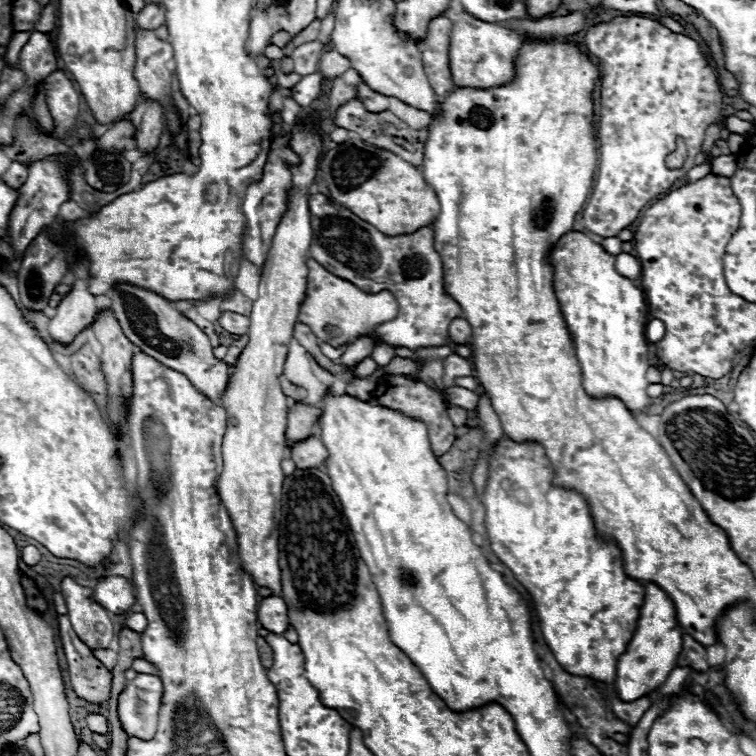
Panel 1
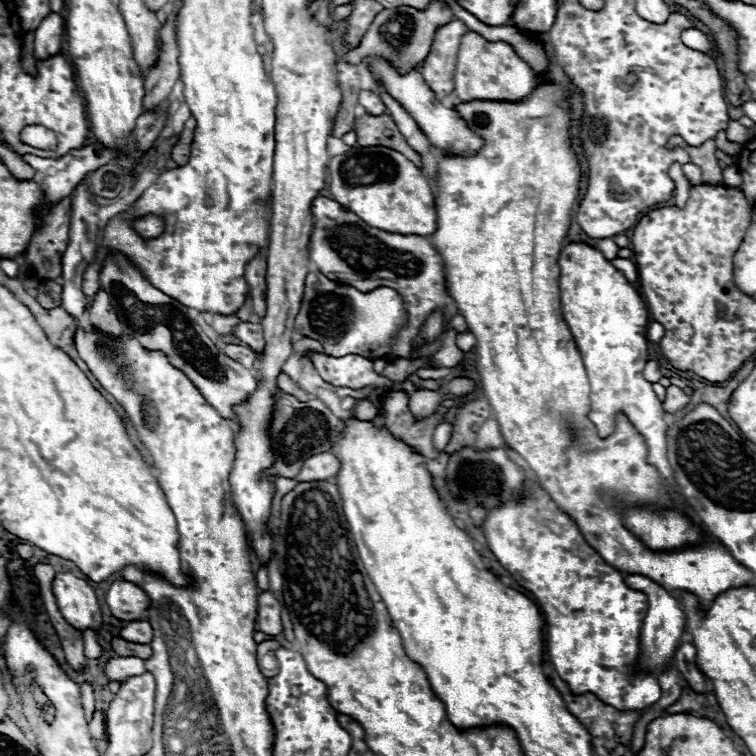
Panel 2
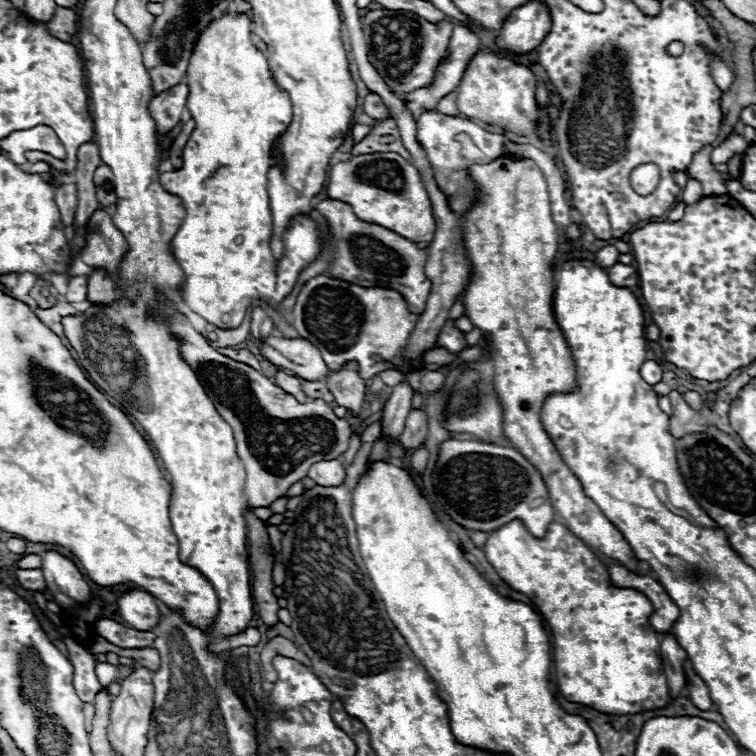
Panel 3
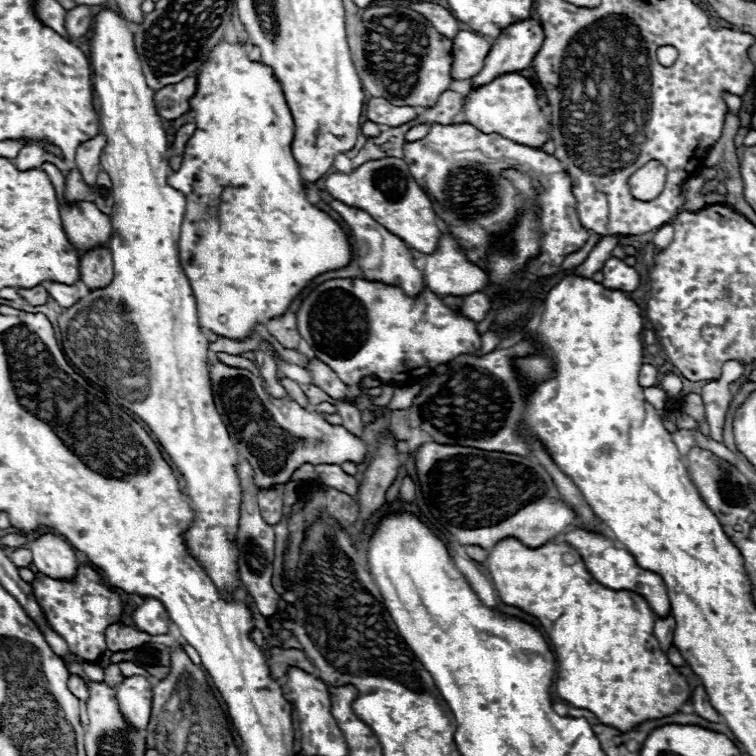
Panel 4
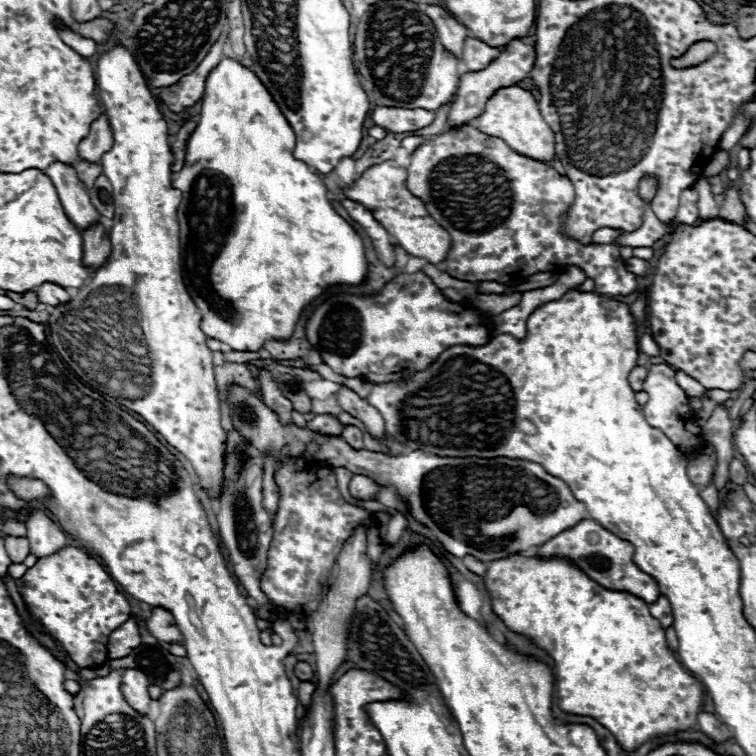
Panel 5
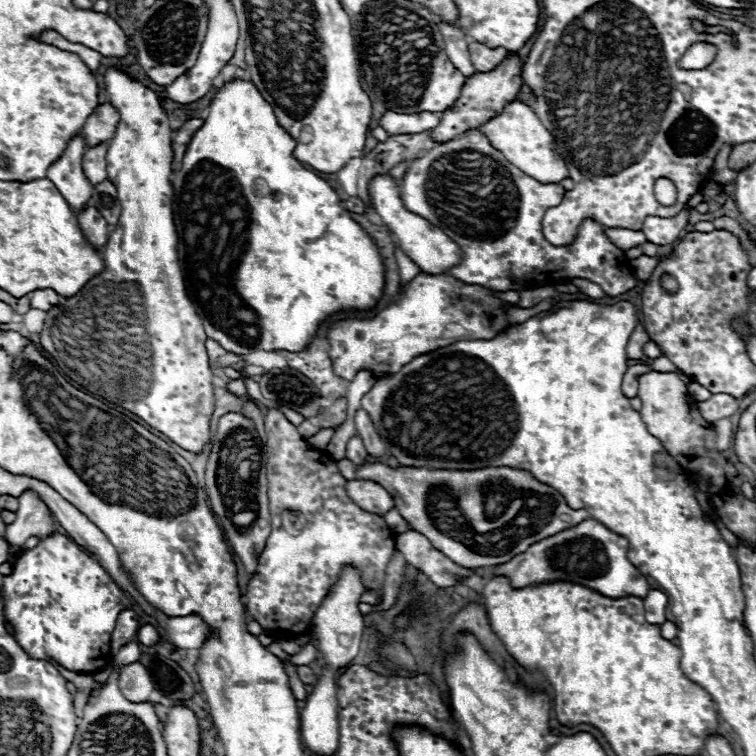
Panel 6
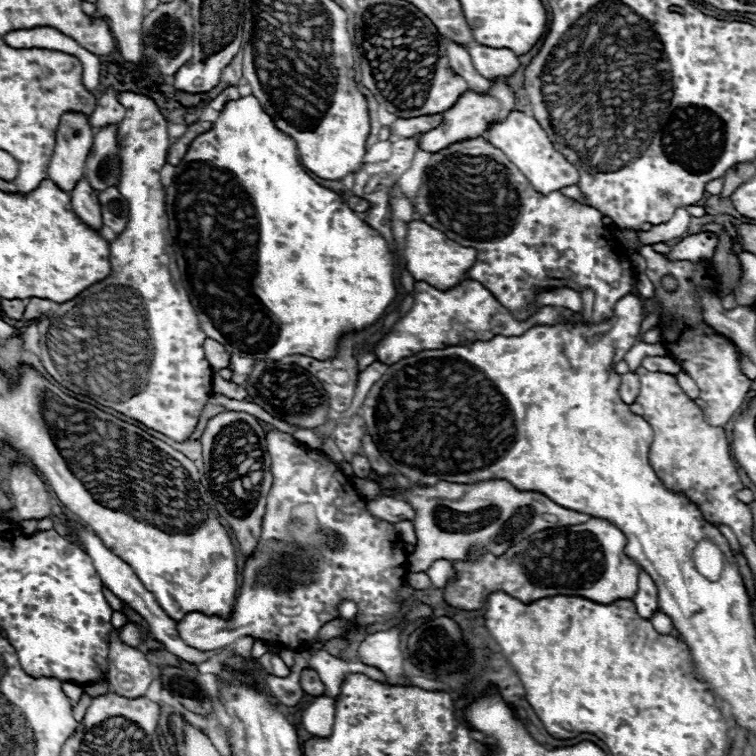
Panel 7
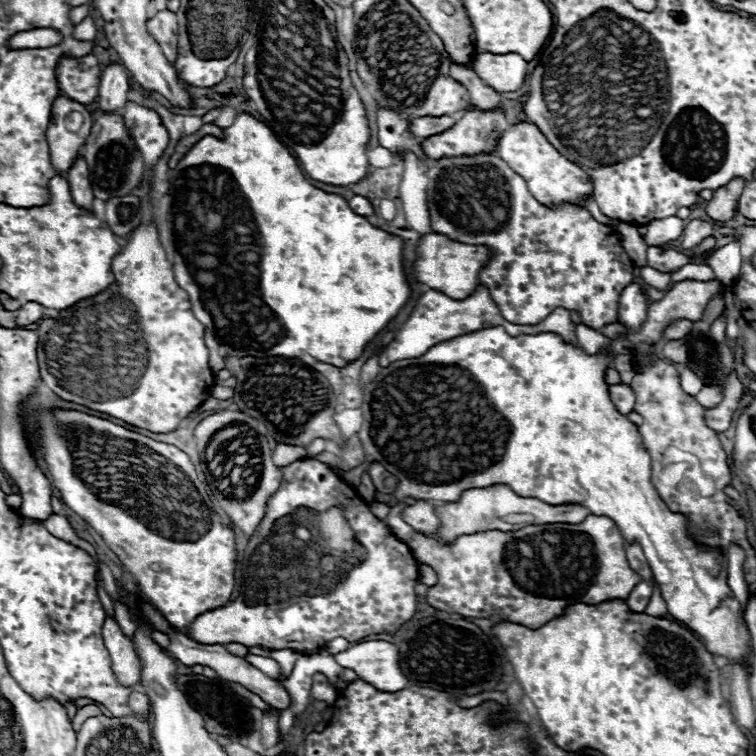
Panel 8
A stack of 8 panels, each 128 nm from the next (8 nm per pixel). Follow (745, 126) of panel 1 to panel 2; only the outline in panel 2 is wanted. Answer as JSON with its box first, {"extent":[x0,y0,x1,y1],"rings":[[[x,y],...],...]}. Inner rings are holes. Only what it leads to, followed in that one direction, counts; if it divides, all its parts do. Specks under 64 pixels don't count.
{"extent":[726,120,748,144],"rings":[[[730,120],[728,122],[728,128],[726,128],[726,138],[730,140],[730,142],[736,142],[736,144],[744,144],[744,142],[748,142],[748,130],[740,124],[740,122],[734,122],[734,120]]]}

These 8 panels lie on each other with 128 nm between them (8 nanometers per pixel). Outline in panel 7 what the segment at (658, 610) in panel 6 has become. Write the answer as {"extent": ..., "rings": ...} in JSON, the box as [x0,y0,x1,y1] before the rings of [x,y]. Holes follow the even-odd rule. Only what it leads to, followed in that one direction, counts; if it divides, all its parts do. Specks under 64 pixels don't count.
{"extent":[632,568,658,618],"rings":[[[640,568],[640,576],[638,576],[638,590],[636,596],[632,598],[636,612],[642,618],[650,618],[652,612],[658,608],[658,590],[654,586],[654,582],[650,580],[650,576],[646,576],[646,572],[642,572]]]}

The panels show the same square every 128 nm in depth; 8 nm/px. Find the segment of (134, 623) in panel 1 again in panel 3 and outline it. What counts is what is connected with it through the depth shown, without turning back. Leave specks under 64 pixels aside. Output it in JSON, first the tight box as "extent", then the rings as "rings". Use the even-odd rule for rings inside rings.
{"extent":[94,620,154,648],"rings":[[[98,620],[94,626],[96,634],[106,638],[110,644],[120,646],[120,648],[148,648],[154,644],[154,634],[152,632],[140,632],[134,628],[126,628],[114,620]]]}

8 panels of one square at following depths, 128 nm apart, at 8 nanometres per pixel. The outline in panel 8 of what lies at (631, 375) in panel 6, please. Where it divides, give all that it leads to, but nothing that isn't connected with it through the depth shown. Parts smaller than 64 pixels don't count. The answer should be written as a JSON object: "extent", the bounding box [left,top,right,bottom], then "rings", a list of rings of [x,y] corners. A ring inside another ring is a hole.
{"extent":[608,384,634,416],"rings":[[[616,384],[616,386],[610,386],[608,388],[610,392],[610,400],[614,402],[614,406],[618,408],[618,412],[622,412],[624,416],[628,416],[632,410],[634,410],[634,392],[630,390],[630,386],[624,386],[624,384]]]}

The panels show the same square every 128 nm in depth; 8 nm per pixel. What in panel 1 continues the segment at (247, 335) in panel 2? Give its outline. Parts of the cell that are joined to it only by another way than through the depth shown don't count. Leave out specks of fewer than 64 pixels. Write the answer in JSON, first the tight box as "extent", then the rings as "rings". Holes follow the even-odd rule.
{"extent":[220,312,250,336],"rings":[[[224,312],[220,316],[220,324],[224,330],[228,330],[230,334],[236,334],[236,336],[248,334],[248,328],[250,328],[248,316],[240,316],[240,314],[232,314],[232,312]]]}

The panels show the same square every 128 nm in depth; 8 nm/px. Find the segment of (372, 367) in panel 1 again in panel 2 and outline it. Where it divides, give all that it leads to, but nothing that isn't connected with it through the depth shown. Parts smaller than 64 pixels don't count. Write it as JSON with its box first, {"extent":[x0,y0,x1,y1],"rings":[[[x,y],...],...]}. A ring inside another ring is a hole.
{"extent":[312,354,398,390],"rings":[[[314,354],[312,362],[322,376],[324,382],[332,386],[344,386],[352,390],[362,390],[366,386],[382,386],[386,388],[398,388],[398,382],[392,382],[384,376],[378,376],[372,368],[372,362],[358,356],[358,354],[348,354],[342,358],[332,358],[326,354]]]}

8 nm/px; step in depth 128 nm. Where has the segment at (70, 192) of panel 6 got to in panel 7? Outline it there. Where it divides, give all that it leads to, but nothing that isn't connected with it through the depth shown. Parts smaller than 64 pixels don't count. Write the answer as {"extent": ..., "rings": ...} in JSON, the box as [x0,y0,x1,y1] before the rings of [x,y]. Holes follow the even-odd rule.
{"extent":[48,112,94,194],"rings":[[[64,112],[60,116],[48,178],[68,194],[84,176],[84,162],[92,148],[92,138],[94,130],[90,128],[86,114]]]}

